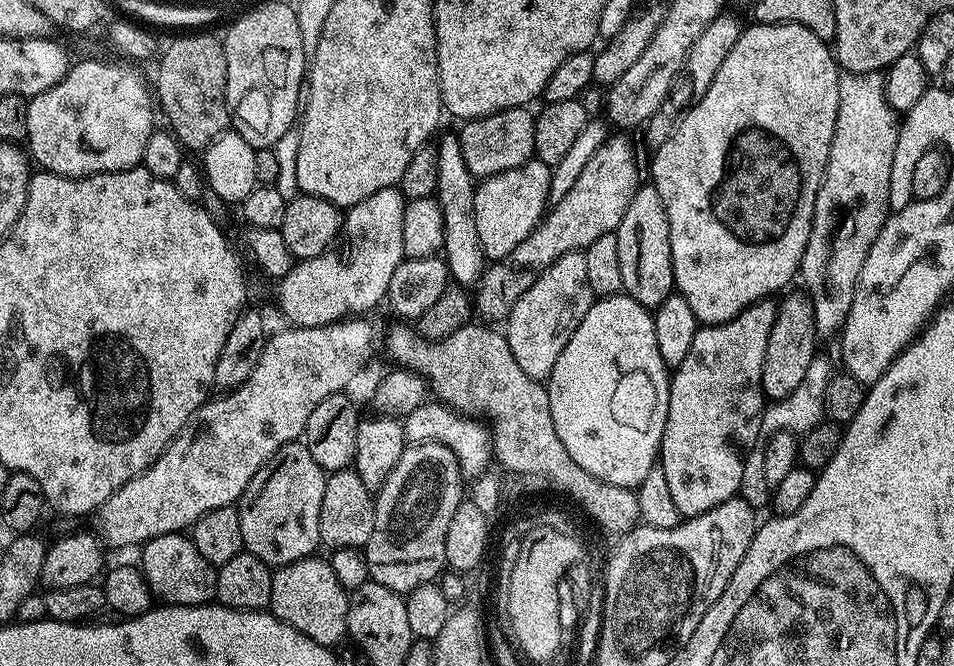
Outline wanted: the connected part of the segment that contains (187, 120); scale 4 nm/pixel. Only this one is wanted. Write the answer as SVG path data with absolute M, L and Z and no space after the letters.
M200 30L195 34L197 36L180 36L168 49L161 51L158 56L158 61L160 60L160 65L156 68L156 88L154 84L154 96L158 101L158 108L164 111L164 116L168 119L167 127L170 129L173 136L184 145L185 149L192 150L192 148L197 148L197 150L203 150L210 146L210 142L214 142L214 138L218 138L218 134L229 131L230 128L230 117L228 115L228 103L226 102L226 54L224 53L224 46L219 35L217 36L207 36L207 31Z

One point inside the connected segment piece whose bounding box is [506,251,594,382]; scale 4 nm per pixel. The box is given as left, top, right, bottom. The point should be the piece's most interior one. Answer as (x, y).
(542, 321)

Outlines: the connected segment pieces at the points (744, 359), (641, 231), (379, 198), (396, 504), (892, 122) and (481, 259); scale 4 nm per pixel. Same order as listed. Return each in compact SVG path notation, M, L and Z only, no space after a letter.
M765 298L743 308L733 320L724 324L697 327L694 346L690 346L686 358L682 358L682 362L671 373L668 382L668 417L660 443L658 466L666 474L674 506L678 506L681 517L706 514L706 510L722 506L722 502L733 499L740 491L744 457L762 436L766 407L762 366L766 358L766 342L770 338L770 330L774 330L777 311L777 301Z
M641 183L630 198L626 214L615 231L618 242L618 266L622 269L623 291L643 308L654 310L666 297L673 295L676 279L670 254L670 226L666 206L655 184Z
M399 187L378 190L362 202L347 209L338 243L331 250L309 260L293 263L285 276L279 277L276 304L289 325L313 328L334 324L337 320L368 314L388 294L390 278L405 259L402 246L404 195Z
M427 443L405 447L402 458L398 458L398 466L394 466L390 478L386 478L378 490L374 534L370 534L370 542L362 549L368 559L369 577L375 583L407 594L418 586L433 583L445 571L446 530L450 530L450 518L454 518L454 510L458 510L465 495L463 483L460 464L446 446Z
M844 72L838 86L838 118L830 158L814 202L810 238L798 273L799 279L804 279L803 291L814 306L817 337L835 337L843 329L862 262L866 262L870 246L890 219L888 199L894 193L890 170L899 133L898 113L885 98L883 75Z
M452 134L438 140L434 144L438 154L438 186L434 198L442 210L442 230L444 231L442 259L448 265L449 277L457 285L468 286L480 279L480 274L486 267L486 257L480 249L478 230L474 226L474 194L477 181L470 174L466 166L466 158L462 156L459 135Z

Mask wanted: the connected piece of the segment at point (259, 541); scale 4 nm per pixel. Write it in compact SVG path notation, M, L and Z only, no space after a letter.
M293 442L279 448L264 463L262 470L254 474L248 488L240 495L238 507L245 549L269 566L293 564L313 555L321 547L318 518L322 514L322 494L326 494L327 481L324 468L310 458L310 450L306 450L303 443Z

